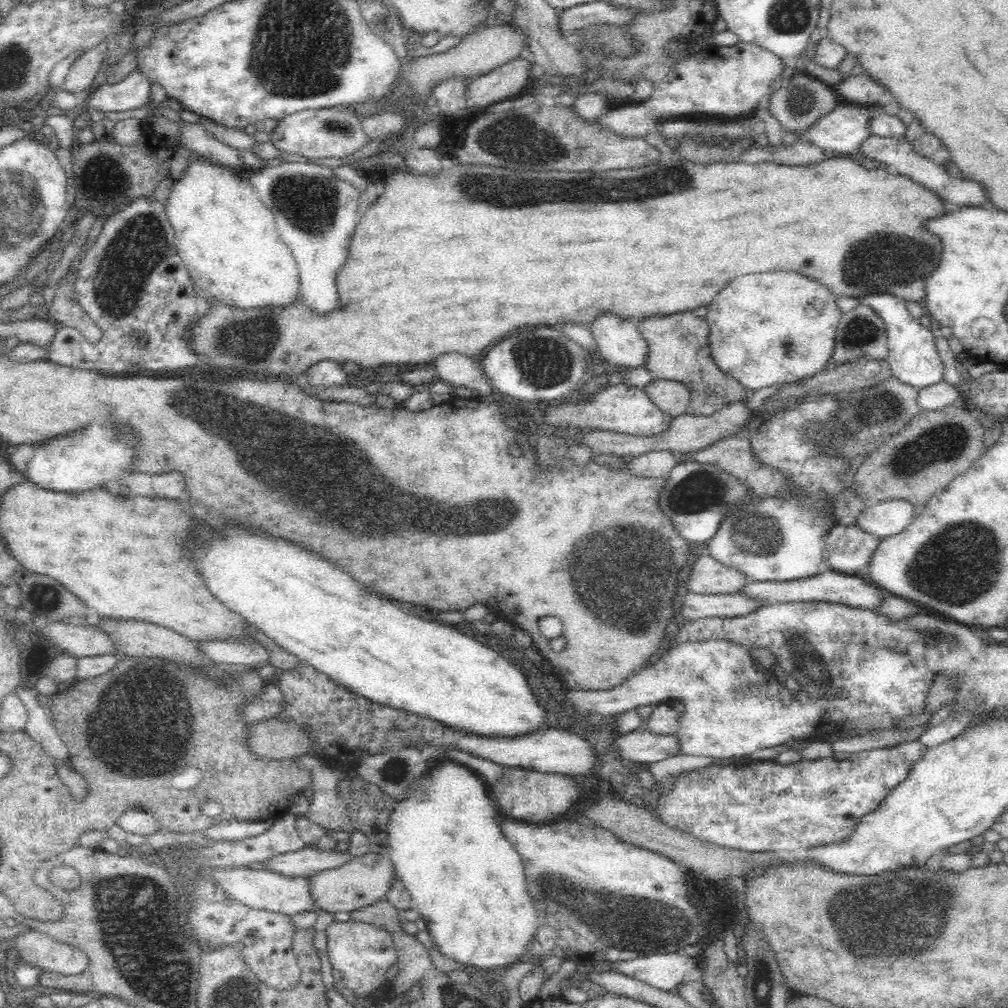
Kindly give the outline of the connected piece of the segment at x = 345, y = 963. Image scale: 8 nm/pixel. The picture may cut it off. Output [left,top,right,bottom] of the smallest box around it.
[326,920,398,1002]

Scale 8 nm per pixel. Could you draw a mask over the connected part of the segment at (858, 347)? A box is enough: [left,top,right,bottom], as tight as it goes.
[828,302,888,365]

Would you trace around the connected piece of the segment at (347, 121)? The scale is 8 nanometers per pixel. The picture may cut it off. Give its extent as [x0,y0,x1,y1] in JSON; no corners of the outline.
[271,107,376,159]

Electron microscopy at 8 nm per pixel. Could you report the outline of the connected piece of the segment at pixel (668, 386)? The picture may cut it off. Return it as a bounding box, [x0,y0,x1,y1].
[642,378,688,417]

